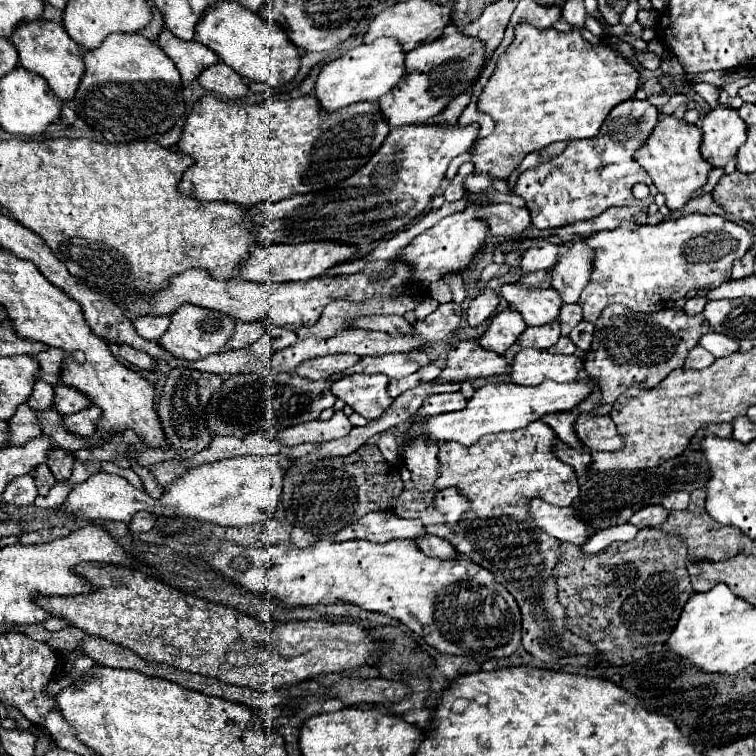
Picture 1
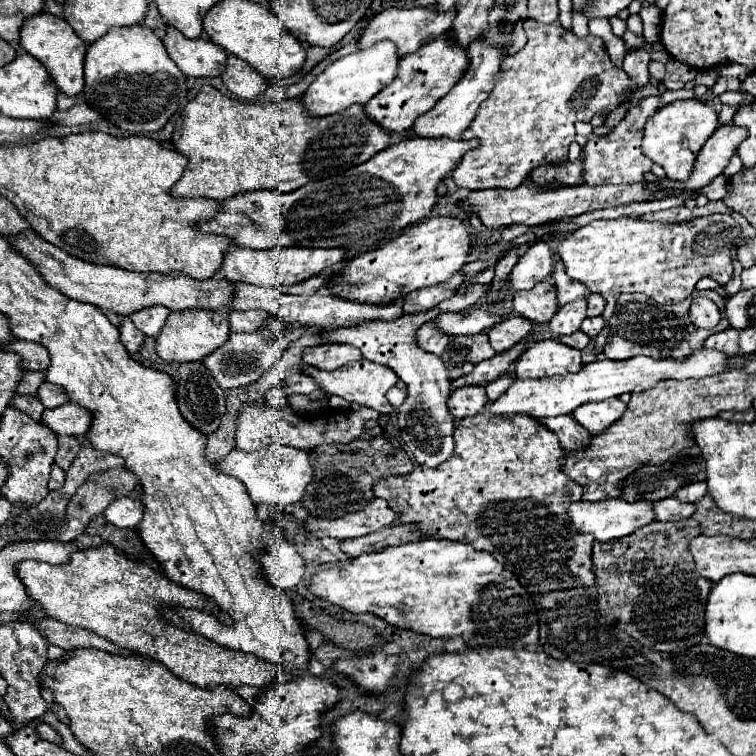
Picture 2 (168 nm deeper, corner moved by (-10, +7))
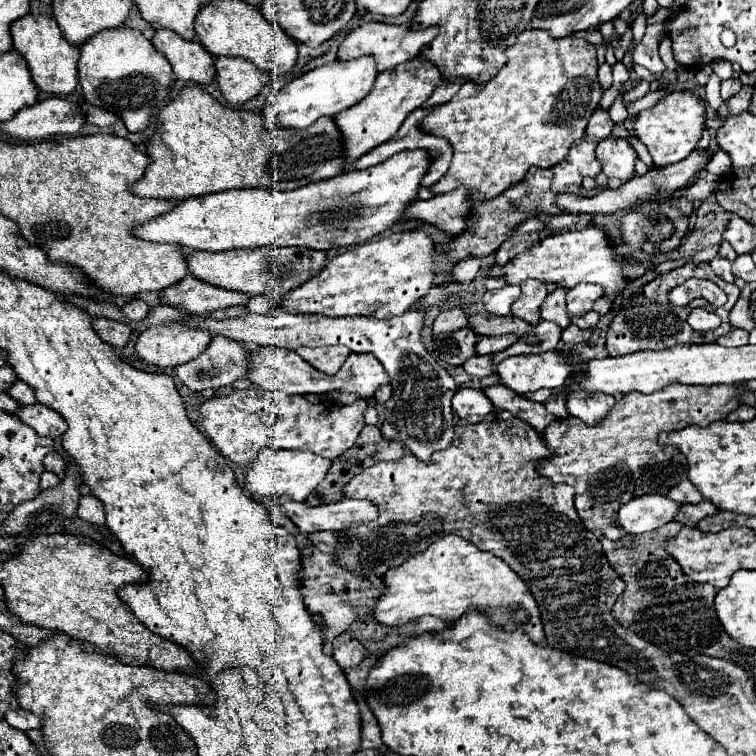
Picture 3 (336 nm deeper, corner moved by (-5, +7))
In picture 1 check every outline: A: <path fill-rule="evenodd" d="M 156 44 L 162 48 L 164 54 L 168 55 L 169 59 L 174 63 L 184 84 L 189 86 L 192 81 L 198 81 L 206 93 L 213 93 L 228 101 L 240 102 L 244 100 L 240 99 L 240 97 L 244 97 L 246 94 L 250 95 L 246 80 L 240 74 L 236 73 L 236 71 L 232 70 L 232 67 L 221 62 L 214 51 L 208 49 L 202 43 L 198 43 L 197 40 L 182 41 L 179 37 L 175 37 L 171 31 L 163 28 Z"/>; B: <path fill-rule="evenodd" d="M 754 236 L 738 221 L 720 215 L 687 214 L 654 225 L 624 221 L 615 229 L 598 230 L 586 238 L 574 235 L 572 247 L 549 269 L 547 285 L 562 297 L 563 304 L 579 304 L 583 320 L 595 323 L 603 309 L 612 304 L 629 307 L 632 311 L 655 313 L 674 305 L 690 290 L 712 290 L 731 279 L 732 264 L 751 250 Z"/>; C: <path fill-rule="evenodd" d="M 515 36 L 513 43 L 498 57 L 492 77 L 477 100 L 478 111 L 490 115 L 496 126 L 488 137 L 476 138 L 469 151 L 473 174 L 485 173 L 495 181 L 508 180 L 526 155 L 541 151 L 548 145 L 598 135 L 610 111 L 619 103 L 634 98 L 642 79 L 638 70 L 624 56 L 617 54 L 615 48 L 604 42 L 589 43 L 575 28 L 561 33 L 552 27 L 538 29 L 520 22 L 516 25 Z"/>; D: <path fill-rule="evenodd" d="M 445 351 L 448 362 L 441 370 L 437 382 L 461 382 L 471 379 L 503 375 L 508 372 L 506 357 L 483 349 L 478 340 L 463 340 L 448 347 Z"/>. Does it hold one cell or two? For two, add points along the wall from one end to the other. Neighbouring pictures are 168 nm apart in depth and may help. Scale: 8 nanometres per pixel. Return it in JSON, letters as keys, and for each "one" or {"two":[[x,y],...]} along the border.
{"A":{"two":[[219,61],[208,66],[197,77],[197,80]]},"B":{"two":[[583,238],[592,252],[592,261],[589,279],[581,291],[579,303]]},"C":"one","D":"one"}

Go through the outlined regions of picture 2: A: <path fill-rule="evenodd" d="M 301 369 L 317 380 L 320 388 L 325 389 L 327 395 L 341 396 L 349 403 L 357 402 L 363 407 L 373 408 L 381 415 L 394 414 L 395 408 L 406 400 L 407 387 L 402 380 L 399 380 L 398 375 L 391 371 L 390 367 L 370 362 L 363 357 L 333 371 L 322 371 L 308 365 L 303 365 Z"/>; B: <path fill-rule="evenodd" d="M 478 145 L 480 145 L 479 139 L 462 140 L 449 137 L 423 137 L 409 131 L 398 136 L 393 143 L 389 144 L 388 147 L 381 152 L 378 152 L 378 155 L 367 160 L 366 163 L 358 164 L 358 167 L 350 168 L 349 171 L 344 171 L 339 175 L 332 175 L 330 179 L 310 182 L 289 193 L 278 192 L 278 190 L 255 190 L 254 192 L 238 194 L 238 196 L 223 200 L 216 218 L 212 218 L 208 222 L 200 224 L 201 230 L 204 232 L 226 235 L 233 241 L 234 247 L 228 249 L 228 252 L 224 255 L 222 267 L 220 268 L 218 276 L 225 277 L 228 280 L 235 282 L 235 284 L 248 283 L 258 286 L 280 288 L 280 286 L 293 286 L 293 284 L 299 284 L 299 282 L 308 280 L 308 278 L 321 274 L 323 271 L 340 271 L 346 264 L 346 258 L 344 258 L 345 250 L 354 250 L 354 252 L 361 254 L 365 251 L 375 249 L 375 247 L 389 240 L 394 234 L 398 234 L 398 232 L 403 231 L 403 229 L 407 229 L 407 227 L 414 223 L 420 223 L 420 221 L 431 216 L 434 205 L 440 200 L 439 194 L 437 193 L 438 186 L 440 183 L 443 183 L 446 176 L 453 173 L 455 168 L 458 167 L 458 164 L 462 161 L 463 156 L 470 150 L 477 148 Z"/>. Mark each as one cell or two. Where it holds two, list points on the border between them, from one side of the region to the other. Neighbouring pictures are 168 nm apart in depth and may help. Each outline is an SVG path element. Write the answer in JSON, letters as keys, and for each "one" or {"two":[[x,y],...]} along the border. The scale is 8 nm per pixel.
{"A":{"two":[[398,378],[385,393],[387,400],[394,408]]},"B":{"two":[[234,245],[251,247],[253,249],[299,245],[307,247],[341,247],[344,250]]}}

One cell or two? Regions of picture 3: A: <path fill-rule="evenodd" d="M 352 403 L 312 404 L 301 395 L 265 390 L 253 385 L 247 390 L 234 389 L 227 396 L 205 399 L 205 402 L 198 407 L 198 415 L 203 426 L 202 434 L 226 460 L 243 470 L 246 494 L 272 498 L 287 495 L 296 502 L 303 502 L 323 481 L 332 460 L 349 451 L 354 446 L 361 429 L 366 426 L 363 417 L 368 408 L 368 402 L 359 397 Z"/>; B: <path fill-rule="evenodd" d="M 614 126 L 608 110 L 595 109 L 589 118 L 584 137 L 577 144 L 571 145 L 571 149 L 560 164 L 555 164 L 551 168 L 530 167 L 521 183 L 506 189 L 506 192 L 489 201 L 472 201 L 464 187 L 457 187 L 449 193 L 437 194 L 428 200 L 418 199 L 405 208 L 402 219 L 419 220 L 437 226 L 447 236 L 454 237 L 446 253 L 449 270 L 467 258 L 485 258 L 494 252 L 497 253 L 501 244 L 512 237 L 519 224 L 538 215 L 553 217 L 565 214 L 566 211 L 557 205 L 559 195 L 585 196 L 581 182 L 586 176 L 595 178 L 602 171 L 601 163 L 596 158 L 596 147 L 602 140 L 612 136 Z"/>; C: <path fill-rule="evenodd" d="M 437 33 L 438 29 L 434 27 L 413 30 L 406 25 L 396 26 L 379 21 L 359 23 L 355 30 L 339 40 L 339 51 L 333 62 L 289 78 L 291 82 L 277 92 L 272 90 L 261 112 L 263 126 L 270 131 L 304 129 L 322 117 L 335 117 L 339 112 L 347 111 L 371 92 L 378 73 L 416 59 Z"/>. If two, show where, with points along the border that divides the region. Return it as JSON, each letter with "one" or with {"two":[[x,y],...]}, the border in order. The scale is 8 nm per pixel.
{"A":{"two":[[331,460],[308,449],[274,449],[266,447],[256,456],[245,473]]},"B":{"two":[[472,201],[464,228],[454,237]]},"C":{"two":[[335,59],[345,60],[361,55],[370,55],[374,59],[378,72]]}}

